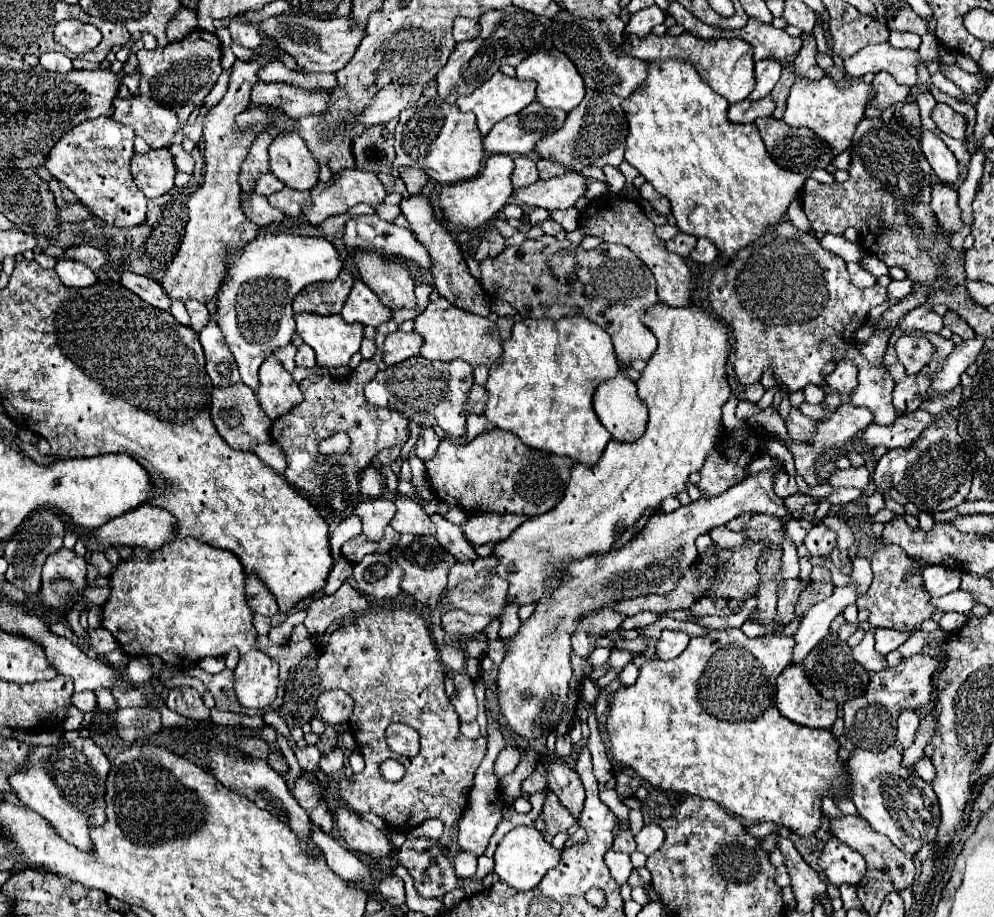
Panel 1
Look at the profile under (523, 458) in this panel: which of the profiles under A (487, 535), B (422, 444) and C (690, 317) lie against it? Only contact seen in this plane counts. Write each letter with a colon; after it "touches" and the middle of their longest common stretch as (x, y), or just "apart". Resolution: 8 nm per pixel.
A: touches (500, 513)
B: touches (434, 452)
C: touches (560, 498)

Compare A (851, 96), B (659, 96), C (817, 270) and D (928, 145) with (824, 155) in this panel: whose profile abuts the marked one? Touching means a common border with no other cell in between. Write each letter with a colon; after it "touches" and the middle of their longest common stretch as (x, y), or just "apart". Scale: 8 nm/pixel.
A: touches (813, 132)
B: touches (771, 157)
C: apart
D: apart

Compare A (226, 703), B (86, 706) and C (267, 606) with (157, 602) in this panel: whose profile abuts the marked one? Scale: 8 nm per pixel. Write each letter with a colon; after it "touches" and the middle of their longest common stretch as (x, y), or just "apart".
A: touches (237, 697)
B: apart
C: touches (245, 596)

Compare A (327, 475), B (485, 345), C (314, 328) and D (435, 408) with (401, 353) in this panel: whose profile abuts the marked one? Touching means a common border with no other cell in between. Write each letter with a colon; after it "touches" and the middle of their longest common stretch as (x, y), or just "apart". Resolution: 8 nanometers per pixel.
A: touches (383, 343)
B: touches (422, 340)
C: apart
D: touches (403, 360)

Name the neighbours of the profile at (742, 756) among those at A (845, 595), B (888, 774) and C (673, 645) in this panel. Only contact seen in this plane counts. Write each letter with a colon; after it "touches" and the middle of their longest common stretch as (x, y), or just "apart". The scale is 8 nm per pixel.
A: touches (793, 649)
B: touches (846, 779)
C: touches (677, 655)

